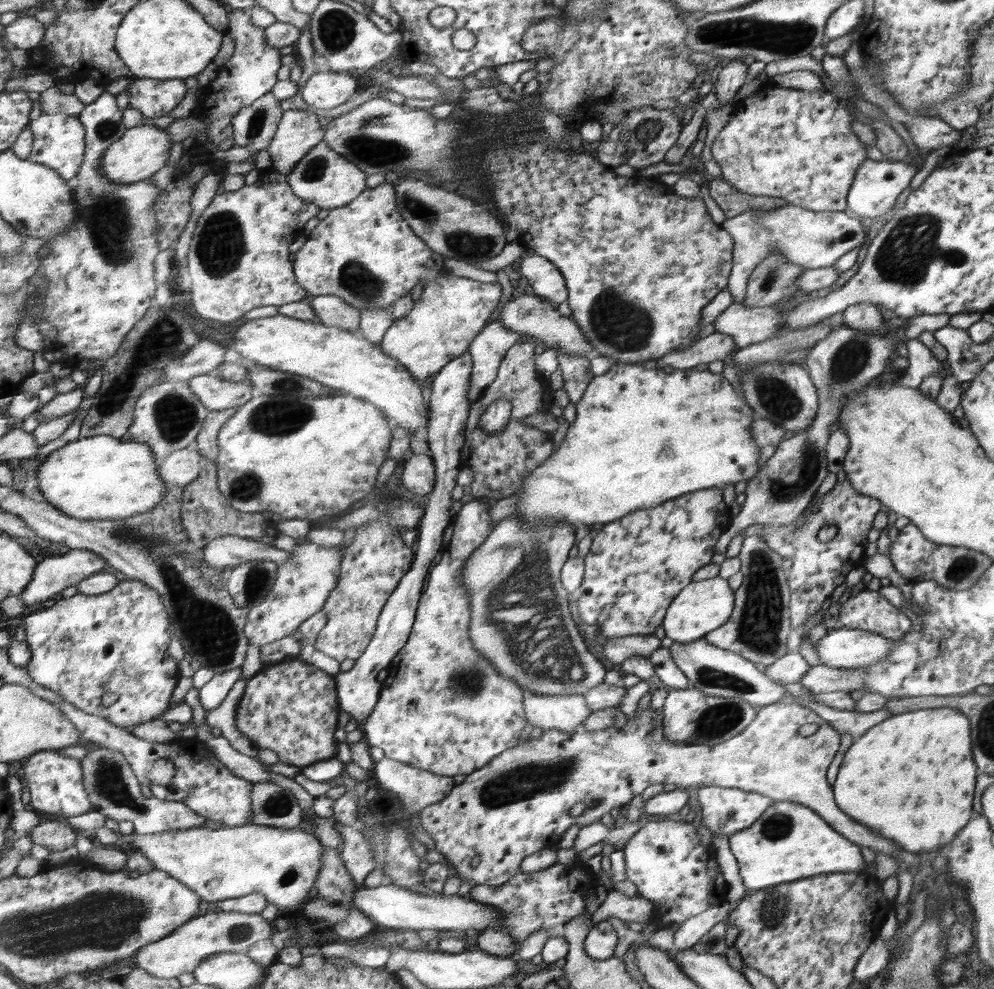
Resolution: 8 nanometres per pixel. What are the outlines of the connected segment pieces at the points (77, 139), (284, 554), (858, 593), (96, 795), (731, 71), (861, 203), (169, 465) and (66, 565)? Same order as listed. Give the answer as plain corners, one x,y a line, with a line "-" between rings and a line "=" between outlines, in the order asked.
43,113
33,121
31,127
35,134
35,148
31,160
59,170
66,180
79,176
87,155
87,126
84,126
79,115
=
239,536
217,538
205,548
205,560
215,566
216,570
223,572
250,560
269,560
277,565
284,564
291,556
293,554
290,551
=
864,585
853,591
850,598
839,610
838,626
867,630
872,634
880,634
890,640
900,640
912,629
911,621
890,603
879,591
870,591
=
110,747
92,748
82,760
84,780
91,794
95,809
118,822
133,822
136,834
158,834
173,830
190,830
204,827
206,818
202,813
192,810
185,802
172,802
163,798
145,798
142,782
131,762
121,750
=
734,58
728,65
726,65
718,75
718,81
713,85
712,91
716,93
717,103
725,104
727,100
732,100
741,86
744,86
746,75
748,72
748,65
743,63
744,59
=
868,159
858,168
855,180
852,181
851,190
847,194
848,212
856,213
858,217
864,216
876,220
888,212
888,208
894,206
896,198
902,194
904,188
908,188
910,180
914,178
916,168
914,165
904,164
904,161
875,162
=
195,442
168,457
160,467
161,477
169,486
191,485
203,472
206,458
=
71,549
65,554
51,555
45,558
38,567
34,580
28,585
28,588
21,594
26,602
27,612
25,616
32,615
40,609
42,602
48,602
60,592
68,590
70,586
79,585
83,580
94,576
110,565
101,554
88,549

